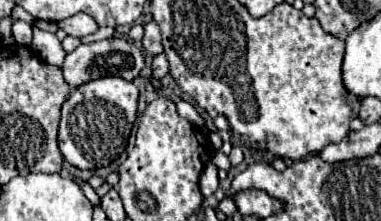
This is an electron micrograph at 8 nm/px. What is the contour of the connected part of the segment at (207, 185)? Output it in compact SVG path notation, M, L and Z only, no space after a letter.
M211 162L205 164L205 170L201 173L199 181L200 190L204 195L209 196L210 192L216 191L216 182L218 182L218 168Z

